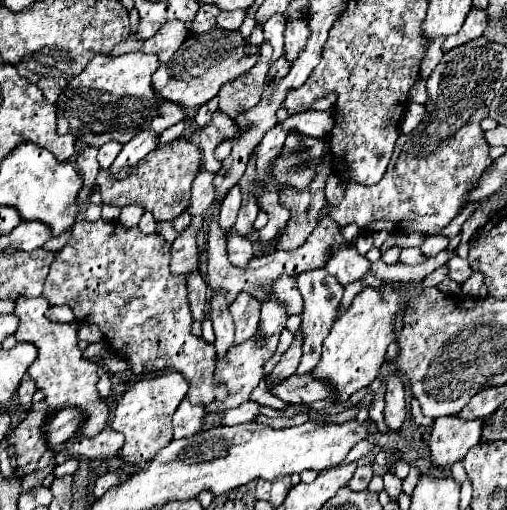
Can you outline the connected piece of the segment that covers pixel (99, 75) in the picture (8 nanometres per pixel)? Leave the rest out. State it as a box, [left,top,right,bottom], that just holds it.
[56,53,186,147]

